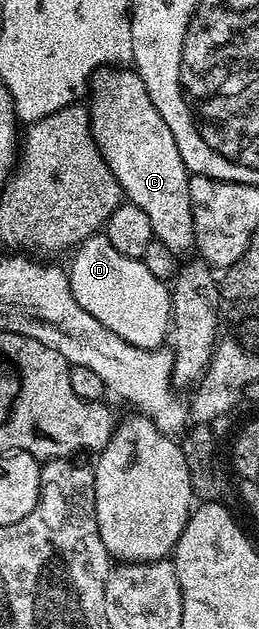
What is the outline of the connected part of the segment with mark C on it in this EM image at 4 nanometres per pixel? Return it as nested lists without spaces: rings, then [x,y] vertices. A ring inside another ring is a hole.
[[[103,66],[92,74],[86,105],[92,119],[92,135],[102,156],[110,172],[114,172],[125,199],[150,216],[153,239],[166,244],[177,256],[191,251],[196,237],[190,208],[190,175],[178,144],[174,144],[174,132],[158,116],[158,108],[154,108],[154,100],[150,100],[140,75],[132,68]]]

